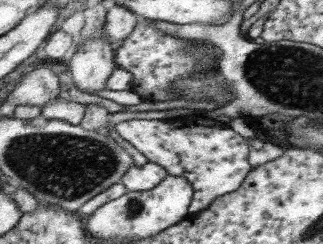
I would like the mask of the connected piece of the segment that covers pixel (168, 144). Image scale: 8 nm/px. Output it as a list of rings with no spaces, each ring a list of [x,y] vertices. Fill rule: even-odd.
[[[130,119],[118,122],[115,129],[147,158],[147,162],[162,165],[169,175],[184,177],[193,184],[195,195],[191,214],[206,210],[214,199],[238,189],[251,171],[244,138],[222,124],[198,123],[174,127],[161,119]]]

